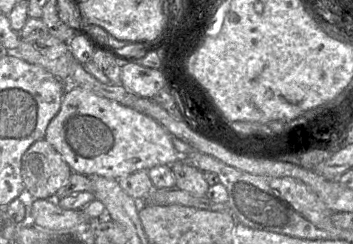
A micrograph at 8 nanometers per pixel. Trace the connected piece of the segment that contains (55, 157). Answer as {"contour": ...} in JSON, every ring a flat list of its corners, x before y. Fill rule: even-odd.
{"contour":[[44,138,23,154,21,175,28,200,53,199,69,181,73,170]]}

